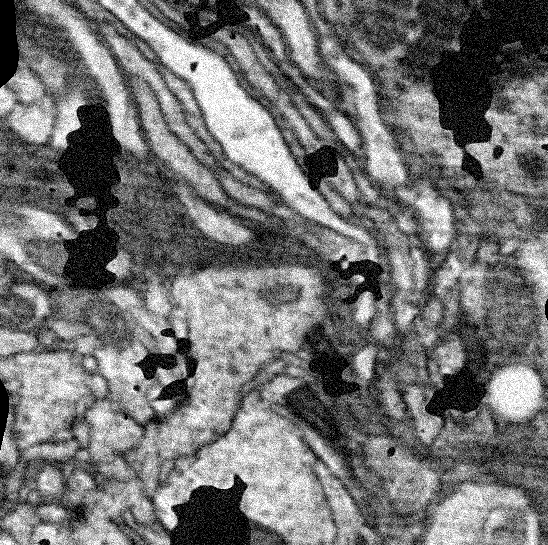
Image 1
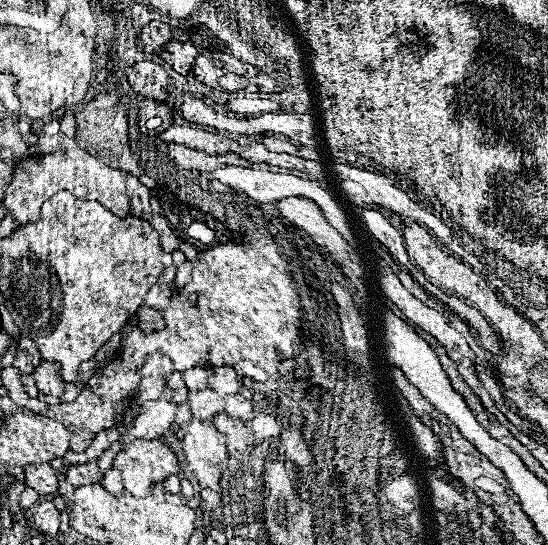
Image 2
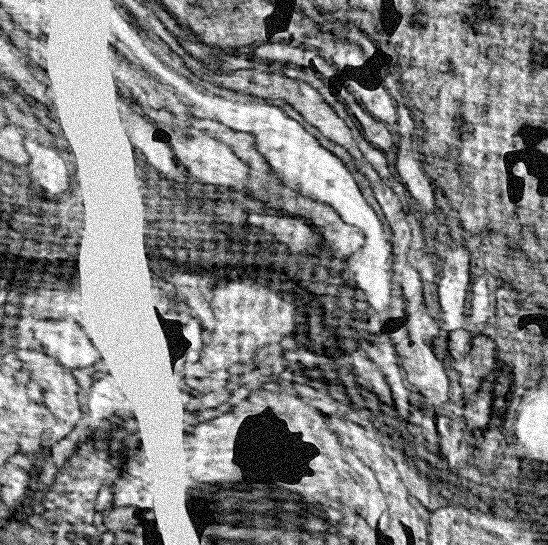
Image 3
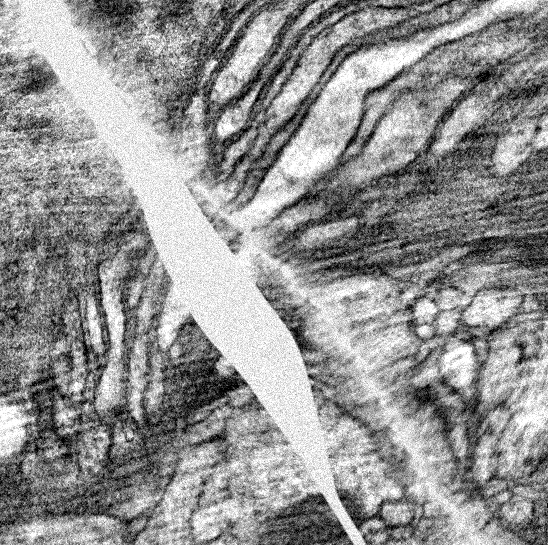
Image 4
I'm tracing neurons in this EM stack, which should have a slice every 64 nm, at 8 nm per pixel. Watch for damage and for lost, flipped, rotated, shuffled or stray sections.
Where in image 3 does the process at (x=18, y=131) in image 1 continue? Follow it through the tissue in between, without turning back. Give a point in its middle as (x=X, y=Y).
(x=12, y=145)

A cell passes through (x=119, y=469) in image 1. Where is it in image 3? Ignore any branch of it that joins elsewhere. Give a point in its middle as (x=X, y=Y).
(x=15, y=480)

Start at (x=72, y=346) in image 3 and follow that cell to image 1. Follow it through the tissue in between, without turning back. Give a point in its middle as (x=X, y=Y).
(x=127, y=373)

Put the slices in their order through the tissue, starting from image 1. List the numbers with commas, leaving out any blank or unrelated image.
1, 2, 4, 3

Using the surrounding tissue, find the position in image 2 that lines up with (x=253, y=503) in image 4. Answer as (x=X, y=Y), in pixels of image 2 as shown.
(x=67, y=247)

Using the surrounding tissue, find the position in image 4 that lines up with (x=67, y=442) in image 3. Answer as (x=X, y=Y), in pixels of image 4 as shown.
(x=449, y=398)

